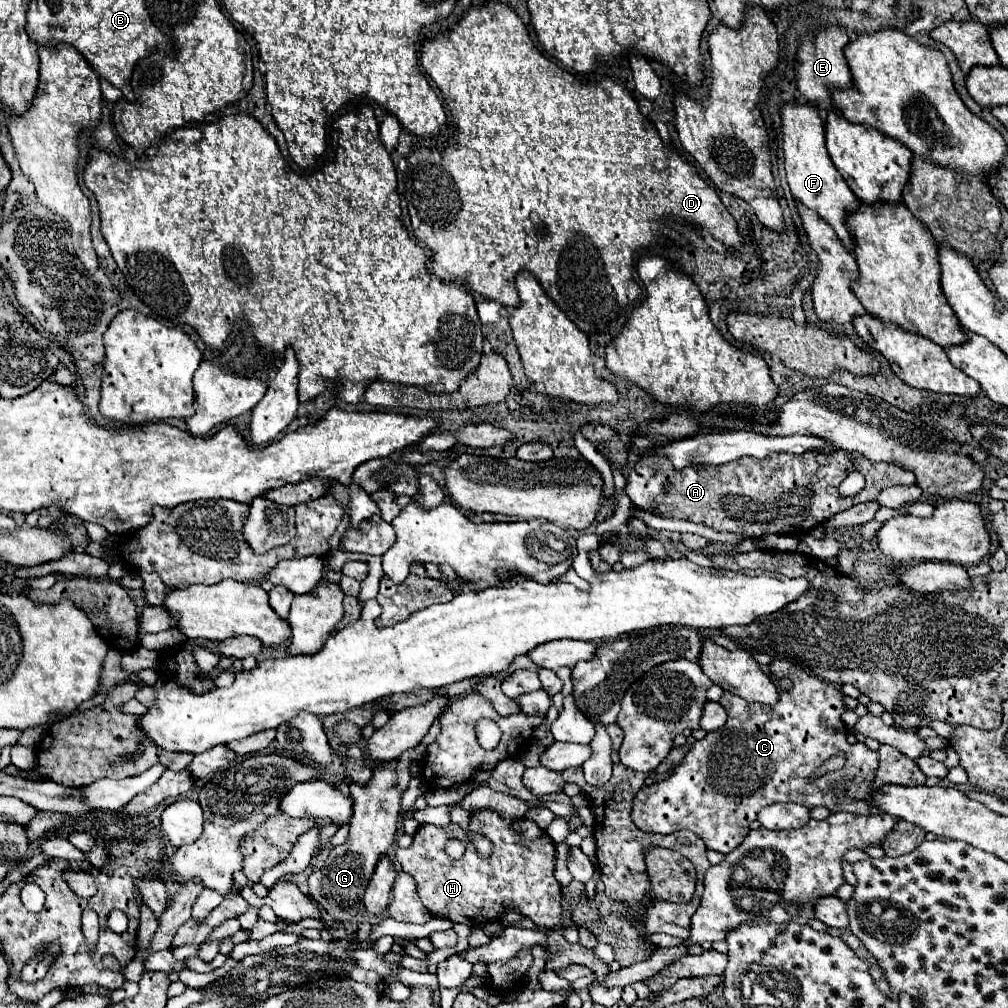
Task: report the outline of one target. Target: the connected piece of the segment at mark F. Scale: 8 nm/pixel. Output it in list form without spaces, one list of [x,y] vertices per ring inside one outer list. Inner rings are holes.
[[[788,102],[780,110],[782,118],[782,150],[786,158],[786,176],[792,190],[792,196],[798,198],[806,208],[818,212],[838,234],[842,244],[852,250],[852,238],[844,226],[844,220],[848,212],[852,212],[858,206],[858,200],[854,192],[848,188],[846,180],[836,172],[836,166],[832,164],[826,140],[824,140],[824,120],[820,116],[818,108],[812,108],[812,104],[804,102]]]

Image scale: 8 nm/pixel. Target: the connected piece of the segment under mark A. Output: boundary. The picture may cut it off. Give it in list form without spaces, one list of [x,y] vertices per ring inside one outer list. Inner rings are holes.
[[[804,452],[804,454],[776,454],[776,456],[766,456],[764,460],[758,458],[748,458],[742,456],[740,460],[720,464],[720,466],[704,466],[704,468],[688,468],[684,472],[676,472],[672,468],[670,460],[664,460],[664,456],[646,456],[636,462],[636,466],[630,470],[628,480],[626,480],[626,494],[630,496],[632,504],[644,512],[652,512],[656,516],[664,518],[682,518],[690,520],[696,524],[706,524],[714,530],[730,530],[738,532],[744,536],[760,536],[766,532],[772,534],[808,534],[814,526],[822,524],[826,518],[834,516],[836,512],[841,512],[859,503],[874,501],[878,498],[880,490],[886,486],[896,486],[896,484],[914,484],[914,474],[888,462],[872,462],[860,454],[854,452]],[[858,470],[866,478],[866,486],[852,498],[844,498],[838,492],[840,482],[850,474]]]

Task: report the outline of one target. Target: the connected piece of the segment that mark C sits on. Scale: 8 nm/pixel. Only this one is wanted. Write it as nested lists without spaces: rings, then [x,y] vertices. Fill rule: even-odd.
[[[776,658],[770,664],[770,678],[780,692],[780,702],[776,702],[774,706],[748,702],[724,690],[720,698],[720,704],[728,714],[724,728],[718,728],[716,732],[708,732],[706,738],[696,740],[694,746],[688,750],[688,754],[684,756],[684,760],[674,768],[674,772],[666,780],[662,780],[660,784],[656,782],[644,786],[642,790],[636,792],[632,800],[632,822],[636,824],[636,828],[654,834],[672,834],[676,830],[686,828],[692,830],[696,836],[700,836],[710,850],[728,854],[746,838],[748,824],[754,822],[758,812],[768,804],[796,802],[806,808],[826,806],[830,812],[850,812],[850,814],[864,814],[864,816],[870,814],[872,806],[870,802],[866,802],[866,796],[876,776],[878,754],[866,748],[866,744],[848,744],[846,740],[848,730],[840,718],[840,714],[846,712],[846,706],[842,702],[844,694],[836,686],[806,674],[802,668],[782,658]],[[780,678],[788,678],[792,682],[792,688],[784,690],[778,682]],[[838,752],[846,754],[846,764],[836,772],[828,772],[808,782],[808,776],[824,760],[828,760]]]

